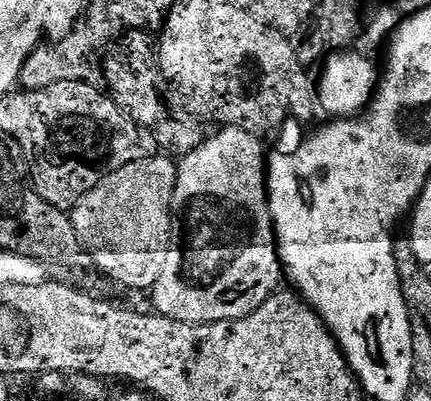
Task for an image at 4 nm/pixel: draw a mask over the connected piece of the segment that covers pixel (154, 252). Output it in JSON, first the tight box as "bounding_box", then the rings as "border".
{"bounding_box":[70,154,177,290],"border":[[[155,154],[142,161],[130,162],[121,169],[103,176],[70,212],[70,219],[76,239],[92,255],[96,268],[105,272],[116,284],[124,288],[144,288],[150,290],[154,282],[164,273],[165,264],[169,263],[168,239],[172,236],[172,200],[176,190],[177,165],[167,155]]]}

